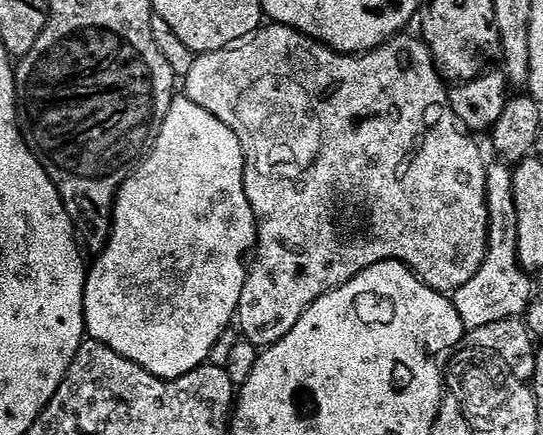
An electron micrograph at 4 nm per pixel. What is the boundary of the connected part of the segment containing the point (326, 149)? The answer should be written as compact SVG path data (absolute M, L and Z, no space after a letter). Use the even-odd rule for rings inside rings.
M267 24L259 28L253 37L229 48L212 51L195 56L192 71L184 79L184 96L192 99L196 107L204 107L220 123L224 123L240 139L242 152L246 154L246 170L244 171L244 191L248 195L248 203L254 212L254 220L258 222L258 239L256 252L252 257L244 283L244 291L240 295L236 325L241 336L259 347L275 345L308 311L316 299L320 299L328 291L341 289L360 271L372 267L381 261L399 261L413 271L428 287L438 293L452 295L476 271L480 271L480 263L484 263L486 254L486 236L488 235L488 207L486 206L486 171L488 161L482 158L473 136L468 135L458 116L450 106L450 94L447 82L434 64L430 48L421 36L406 37L399 35L370 53L355 55L338 53L314 41L308 35L296 31L287 25ZM426 137L426 177L398 177L398 172L406 165L406 160L418 149L418 141Z

